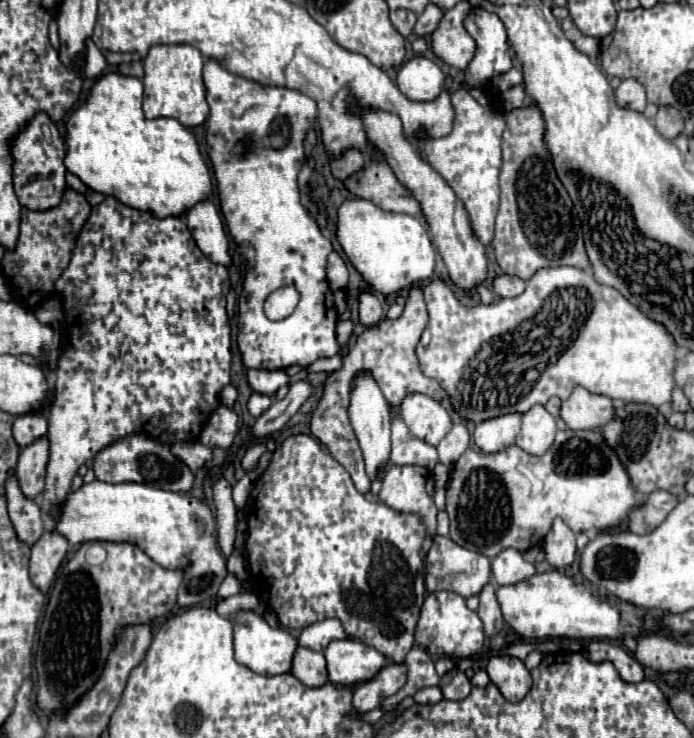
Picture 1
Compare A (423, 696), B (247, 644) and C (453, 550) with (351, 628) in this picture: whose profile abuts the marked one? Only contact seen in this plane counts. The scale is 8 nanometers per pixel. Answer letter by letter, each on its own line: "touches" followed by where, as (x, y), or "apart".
A: apart
B: touches (287, 629)
C: touches (424, 576)

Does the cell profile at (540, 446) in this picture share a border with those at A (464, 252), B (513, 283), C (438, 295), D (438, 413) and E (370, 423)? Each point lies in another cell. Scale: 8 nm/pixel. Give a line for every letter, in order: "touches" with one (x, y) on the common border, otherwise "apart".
A: apart
B: apart
C: touches (533, 406)
D: apart
E: apart

